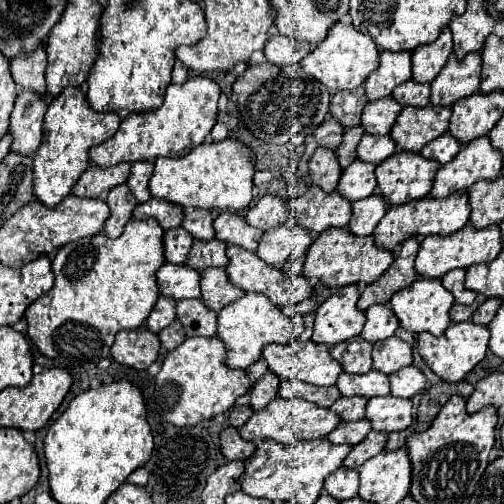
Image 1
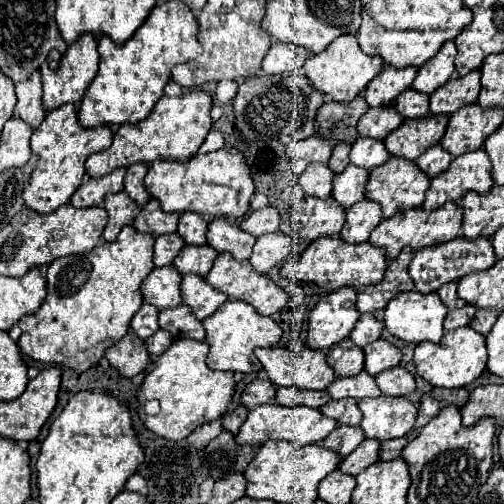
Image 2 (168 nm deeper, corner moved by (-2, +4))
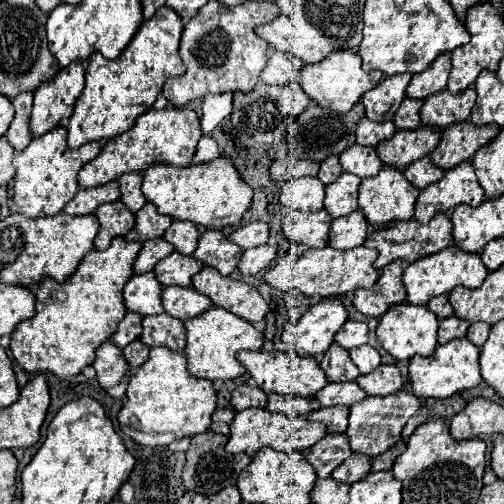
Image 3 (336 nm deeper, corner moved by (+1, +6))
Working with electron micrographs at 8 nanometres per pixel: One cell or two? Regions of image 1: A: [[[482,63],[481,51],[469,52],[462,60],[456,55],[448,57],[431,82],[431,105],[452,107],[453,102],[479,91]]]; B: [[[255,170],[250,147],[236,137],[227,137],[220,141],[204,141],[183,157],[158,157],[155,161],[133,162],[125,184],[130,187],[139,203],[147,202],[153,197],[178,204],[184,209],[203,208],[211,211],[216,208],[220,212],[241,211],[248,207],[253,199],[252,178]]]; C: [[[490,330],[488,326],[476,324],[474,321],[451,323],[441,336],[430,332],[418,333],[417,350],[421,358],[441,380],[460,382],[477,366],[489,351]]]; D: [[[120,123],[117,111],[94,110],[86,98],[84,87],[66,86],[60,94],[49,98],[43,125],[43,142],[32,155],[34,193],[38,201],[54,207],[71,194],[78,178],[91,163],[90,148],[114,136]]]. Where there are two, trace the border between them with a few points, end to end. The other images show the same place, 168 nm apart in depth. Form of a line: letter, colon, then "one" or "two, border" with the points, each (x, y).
A: one
B: two, border (153, 161), (153, 171), (148, 182), (149, 191), (152, 196)
C: one
D: one

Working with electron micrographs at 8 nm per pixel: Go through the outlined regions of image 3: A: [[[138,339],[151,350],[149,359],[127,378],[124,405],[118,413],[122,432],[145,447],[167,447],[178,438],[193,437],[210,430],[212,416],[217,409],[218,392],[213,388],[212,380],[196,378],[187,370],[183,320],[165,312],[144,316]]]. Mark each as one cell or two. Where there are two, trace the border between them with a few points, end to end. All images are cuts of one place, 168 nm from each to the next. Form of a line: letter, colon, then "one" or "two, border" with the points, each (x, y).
A: two, border (151, 348), (165, 346), (171, 350), (183, 351)

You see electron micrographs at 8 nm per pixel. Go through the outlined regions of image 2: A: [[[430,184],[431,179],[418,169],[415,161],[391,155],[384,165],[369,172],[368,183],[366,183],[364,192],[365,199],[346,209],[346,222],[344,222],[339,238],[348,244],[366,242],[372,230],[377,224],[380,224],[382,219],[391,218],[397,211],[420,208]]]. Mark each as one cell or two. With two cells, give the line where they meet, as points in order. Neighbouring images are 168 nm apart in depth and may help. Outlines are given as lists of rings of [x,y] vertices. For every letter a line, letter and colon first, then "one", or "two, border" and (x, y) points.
A: two, border (365, 199), (374, 201), (379, 206), (383, 218)

